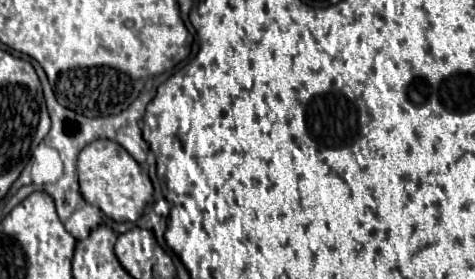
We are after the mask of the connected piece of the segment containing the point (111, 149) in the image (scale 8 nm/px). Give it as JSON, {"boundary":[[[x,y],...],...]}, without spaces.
{"boundary":[[[98,139],[86,145],[78,157],[78,175],[80,175],[80,193],[82,197],[102,209],[106,217],[126,223],[126,221],[136,221],[146,203],[152,199],[152,189],[150,183],[146,185],[144,181],[144,171],[142,167],[122,149],[118,143],[110,139]]]}

